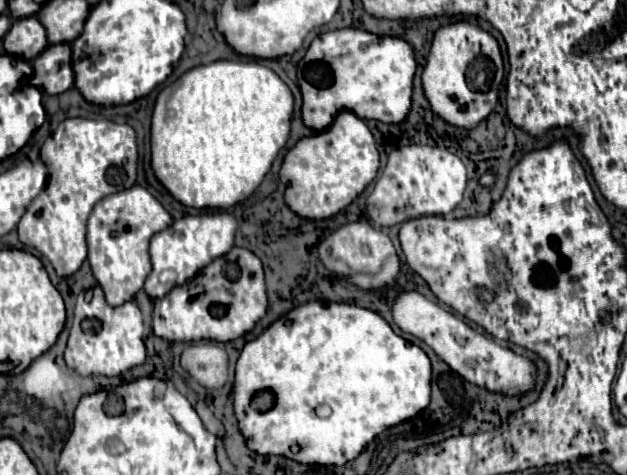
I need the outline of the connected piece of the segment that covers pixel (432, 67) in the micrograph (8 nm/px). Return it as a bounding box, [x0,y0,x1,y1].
[422,22,504,126]

